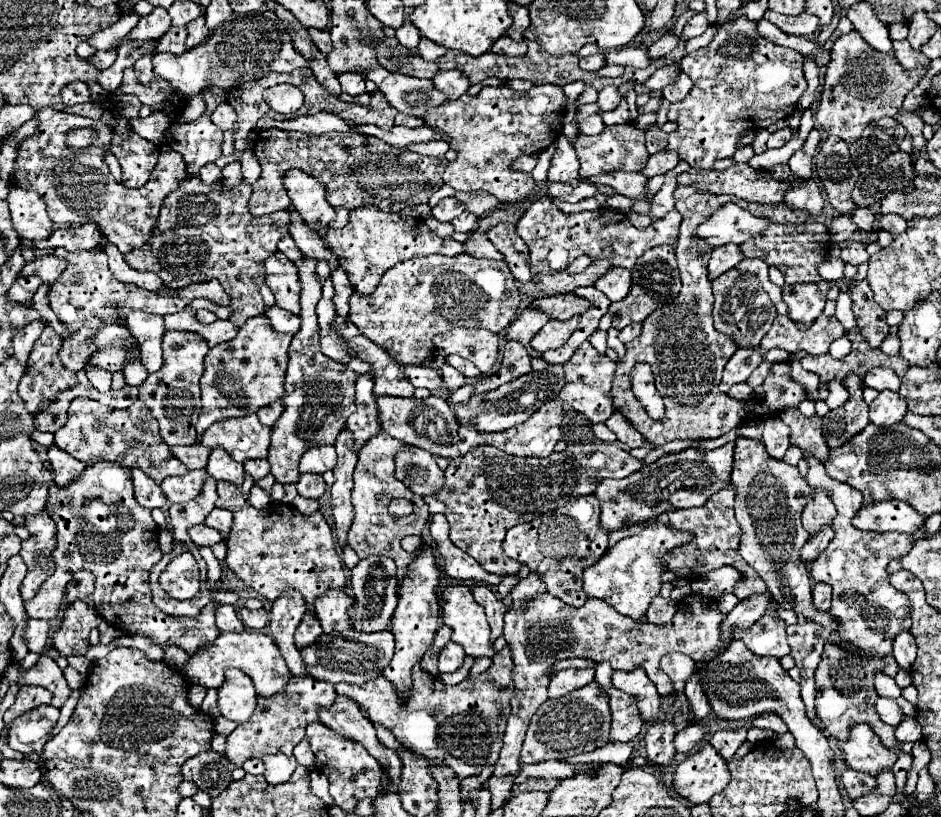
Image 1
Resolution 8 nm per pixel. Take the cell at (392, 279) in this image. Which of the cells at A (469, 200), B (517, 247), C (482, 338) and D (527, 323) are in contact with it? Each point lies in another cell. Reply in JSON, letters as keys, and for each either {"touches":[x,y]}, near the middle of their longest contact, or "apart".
{"A":"apart","B":{"touches":[511,272]},"C":{"touches":[461,325]},"D":{"touches":[513,320]}}

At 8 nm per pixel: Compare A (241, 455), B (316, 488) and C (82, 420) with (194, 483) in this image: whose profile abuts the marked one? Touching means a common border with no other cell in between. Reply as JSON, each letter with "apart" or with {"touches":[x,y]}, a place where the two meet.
{"A":"apart","B":"apart","C":{"touches":[173,475]}}

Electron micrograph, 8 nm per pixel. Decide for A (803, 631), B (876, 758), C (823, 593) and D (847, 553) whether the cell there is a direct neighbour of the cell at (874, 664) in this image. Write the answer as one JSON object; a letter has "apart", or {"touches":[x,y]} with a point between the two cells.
{"A":{"touches":[814,678]},"B":{"touches":[874,734]},"C":"apart","D":{"touches":[865,652]}}

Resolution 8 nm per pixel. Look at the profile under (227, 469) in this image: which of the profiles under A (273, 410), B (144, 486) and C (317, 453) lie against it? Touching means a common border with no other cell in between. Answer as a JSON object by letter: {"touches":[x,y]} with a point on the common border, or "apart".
{"A":"apart","B":"apart","C":"apart"}

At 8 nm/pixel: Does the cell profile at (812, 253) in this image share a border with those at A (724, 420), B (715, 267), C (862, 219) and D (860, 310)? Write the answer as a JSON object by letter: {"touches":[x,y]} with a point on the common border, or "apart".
{"A":{"touches":[789,223]},"B":{"touches":[741,251]},"C":"apart","D":"apart"}

